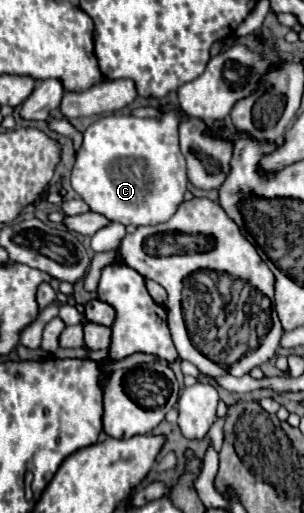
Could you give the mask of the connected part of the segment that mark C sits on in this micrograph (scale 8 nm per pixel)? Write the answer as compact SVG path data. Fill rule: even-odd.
M178 108L162 112L162 118L136 118L136 116L102 116L84 132L84 142L76 152L72 168L72 188L90 206L92 212L108 216L112 222L124 226L156 226L172 218L184 200L188 186L186 160L178 146L178 124L182 112Z

